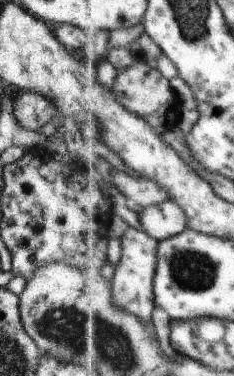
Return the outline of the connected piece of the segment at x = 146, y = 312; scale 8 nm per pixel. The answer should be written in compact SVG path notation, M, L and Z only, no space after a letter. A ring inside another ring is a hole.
M120 227L119 229L122 246L123 259L119 265L110 269L110 275L114 284L114 298L118 302L118 306L125 308L138 315L143 323L153 325L153 312L157 308L154 292L154 282L157 280L158 272L158 247L159 240L152 238L145 230L137 230L137 228Z

